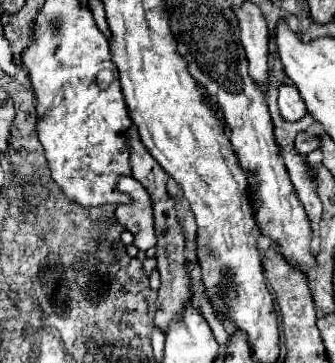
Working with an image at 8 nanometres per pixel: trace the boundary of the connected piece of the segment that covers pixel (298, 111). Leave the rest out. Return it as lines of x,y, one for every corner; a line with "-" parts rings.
292,84
280,86
278,104
280,104
282,118
288,120
288,122
296,122
296,120
300,120
306,114
306,106
302,102
302,96
298,94
296,86
292,86

